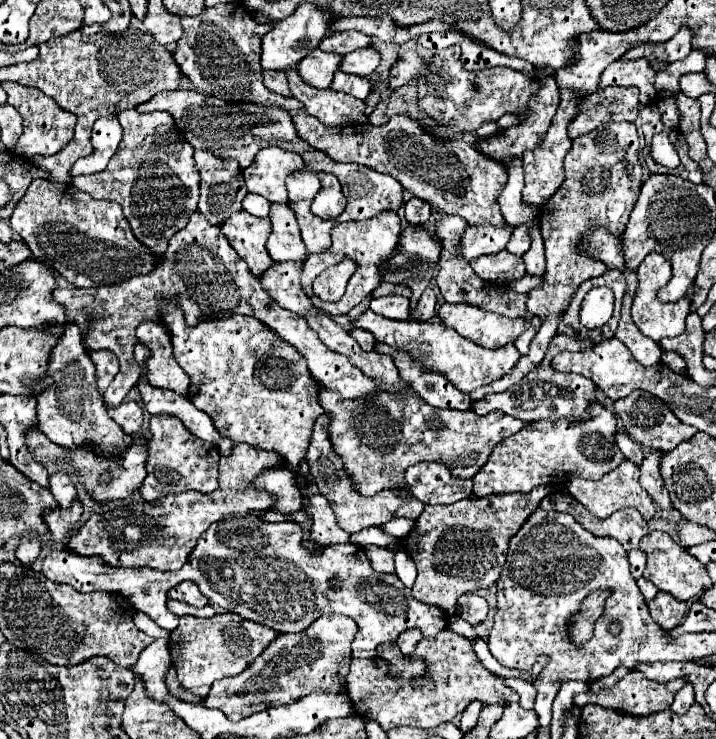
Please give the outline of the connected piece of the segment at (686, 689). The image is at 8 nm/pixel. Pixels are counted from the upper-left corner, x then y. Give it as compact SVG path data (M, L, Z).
M686 684L686 686L682 686L682 690L676 694L676 698L674 698L674 702L672 702L672 710L676 710L678 714L684 714L690 706L692 706L692 702L694 702L694 692L692 692L692 684Z

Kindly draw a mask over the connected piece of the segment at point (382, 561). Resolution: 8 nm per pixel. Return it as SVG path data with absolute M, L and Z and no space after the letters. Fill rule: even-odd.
M366 546L366 554L370 554L370 564L376 572L386 572L394 574L394 552L388 552L388 548L380 546Z

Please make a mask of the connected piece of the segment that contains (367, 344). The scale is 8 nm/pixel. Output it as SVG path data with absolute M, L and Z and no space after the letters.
M352 328L350 330L350 336L360 344L360 348L364 348L366 352L370 352L370 350L374 350L374 346L376 346L376 338L372 338L372 334L370 332L364 332L362 328Z

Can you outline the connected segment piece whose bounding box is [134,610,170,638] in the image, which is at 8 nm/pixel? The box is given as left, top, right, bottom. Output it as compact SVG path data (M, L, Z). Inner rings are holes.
M134 610L134 624L142 630L142 632L146 632L148 636L154 636L154 638L168 638L170 634L166 632L166 630L162 630L150 616L146 616L144 612L138 612L138 610Z

